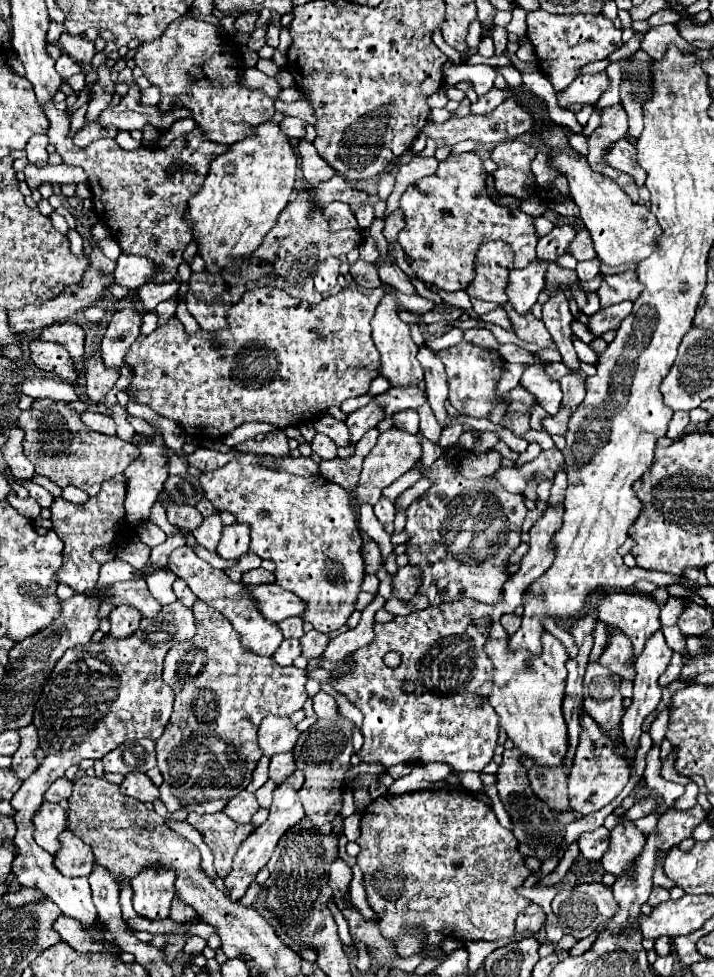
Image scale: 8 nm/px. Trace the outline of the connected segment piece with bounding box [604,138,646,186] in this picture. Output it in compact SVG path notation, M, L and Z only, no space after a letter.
M620 138L618 142L614 142L614 144L606 150L604 162L606 162L608 166L620 170L620 172L630 174L630 176L636 180L638 186L642 186L642 184L646 182L646 174L644 174L644 170L642 170L642 168L638 166L638 162L636 162L636 146L630 144L630 142L624 140L624 138Z

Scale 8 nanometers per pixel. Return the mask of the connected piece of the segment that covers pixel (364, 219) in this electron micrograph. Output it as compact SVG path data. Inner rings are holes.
M362 204L358 208L358 212L356 212L356 220L358 220L358 226L362 230L368 228L372 224L372 220L374 220L374 208L372 208L372 204Z

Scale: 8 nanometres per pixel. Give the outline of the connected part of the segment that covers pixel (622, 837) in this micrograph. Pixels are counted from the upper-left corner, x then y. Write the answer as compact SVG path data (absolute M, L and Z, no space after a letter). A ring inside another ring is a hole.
M624 818L624 822L610 832L608 854L604 854L604 858L600 860L604 870L616 878L624 876L632 868L634 860L642 854L644 844L644 834L636 830L628 818Z

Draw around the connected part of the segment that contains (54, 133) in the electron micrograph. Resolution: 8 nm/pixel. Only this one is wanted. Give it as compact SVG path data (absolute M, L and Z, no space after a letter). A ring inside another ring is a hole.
M44 106L44 114L50 120L50 144L66 164L80 166L88 174L98 222L110 230L124 254L144 256L154 262L156 274L152 276L152 284L172 282L182 264L182 252L192 242L192 234L188 234L188 226L182 220L184 208L188 208L188 200L202 188L212 160L230 146L212 142L204 136L202 128L194 128L166 148L138 146L136 150L124 150L114 138L102 138L86 148L76 148L70 138L70 114L54 106Z

